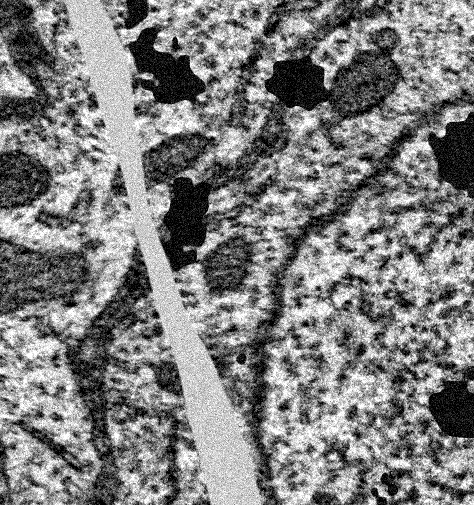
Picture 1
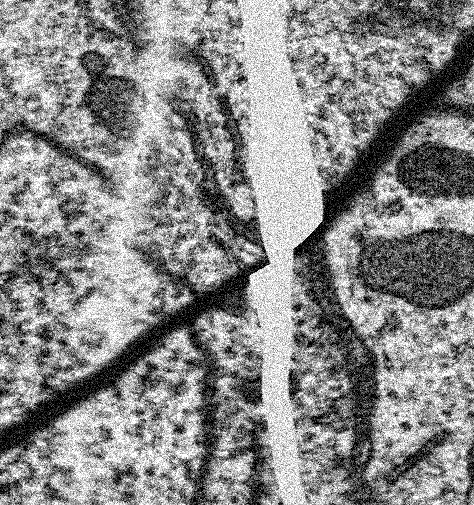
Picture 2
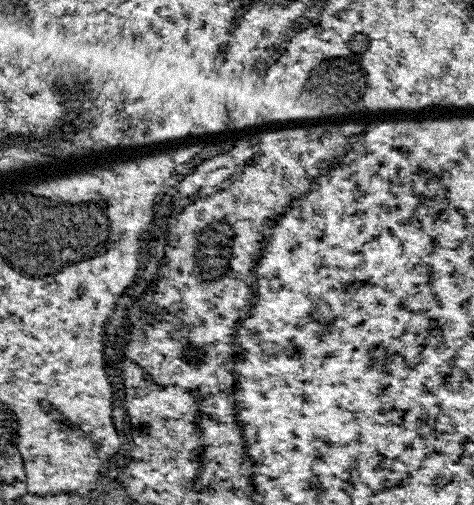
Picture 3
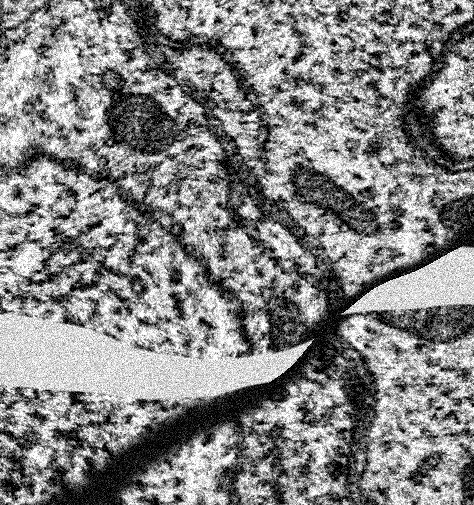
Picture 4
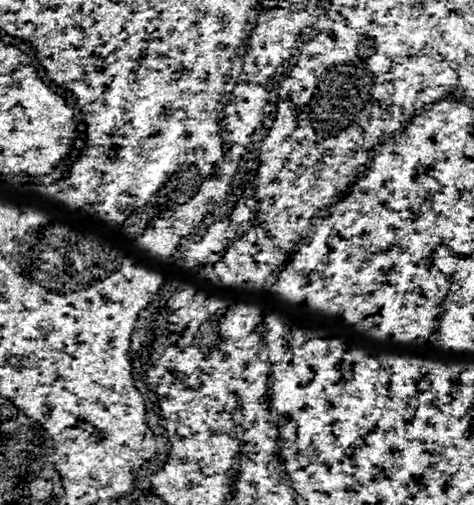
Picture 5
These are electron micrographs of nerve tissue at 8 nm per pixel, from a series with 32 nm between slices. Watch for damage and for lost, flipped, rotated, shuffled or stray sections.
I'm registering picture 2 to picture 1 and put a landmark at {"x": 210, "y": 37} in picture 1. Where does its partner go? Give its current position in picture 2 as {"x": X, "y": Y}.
{"x": 318, "y": 87}

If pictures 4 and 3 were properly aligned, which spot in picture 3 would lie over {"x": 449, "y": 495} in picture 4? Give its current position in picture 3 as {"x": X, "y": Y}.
{"x": 32, "y": 441}

